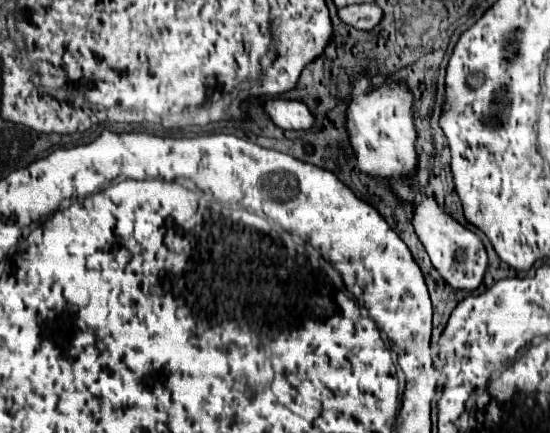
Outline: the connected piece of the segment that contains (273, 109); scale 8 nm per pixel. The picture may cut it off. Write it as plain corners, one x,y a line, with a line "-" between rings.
270,99
266,101
266,113
282,129
310,129
316,121
314,113
302,101

